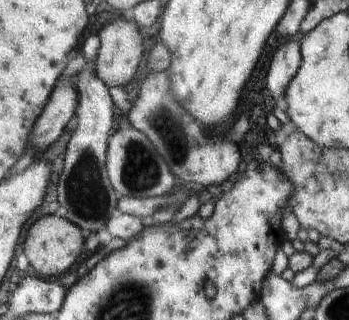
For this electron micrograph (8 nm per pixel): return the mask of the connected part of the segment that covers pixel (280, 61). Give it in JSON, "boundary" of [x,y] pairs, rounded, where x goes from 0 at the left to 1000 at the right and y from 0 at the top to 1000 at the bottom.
{"boundary":[[[857,119],[819,128],[808,147],[791,153],[791,166],[774,191],[774,222],[768,222],[768,247],[762,247],[774,294],[785,309],[814,297],[860,200],[862,147]]]}

